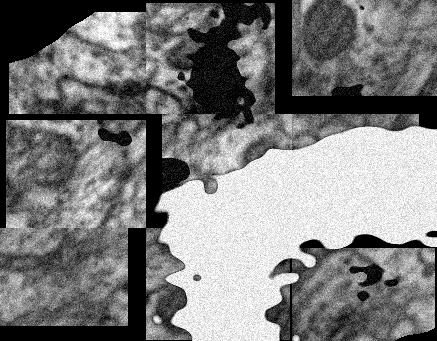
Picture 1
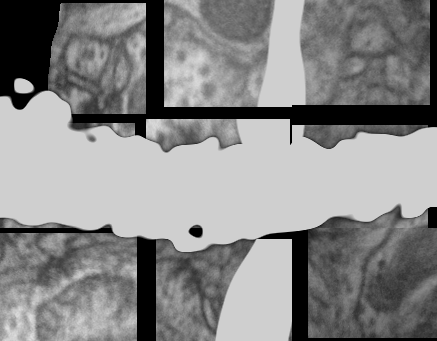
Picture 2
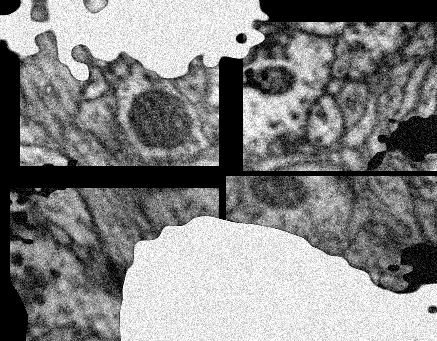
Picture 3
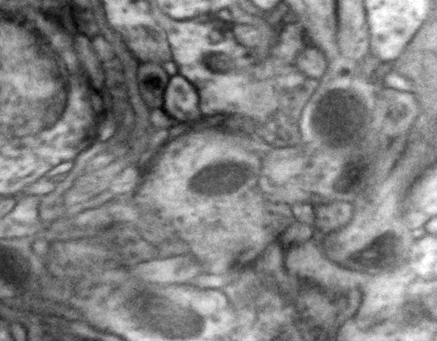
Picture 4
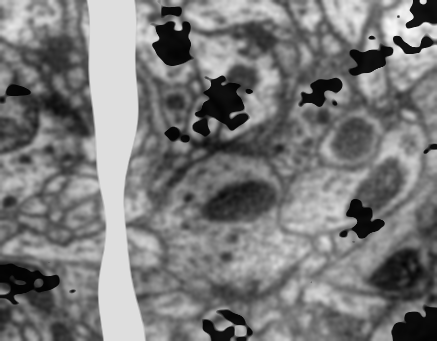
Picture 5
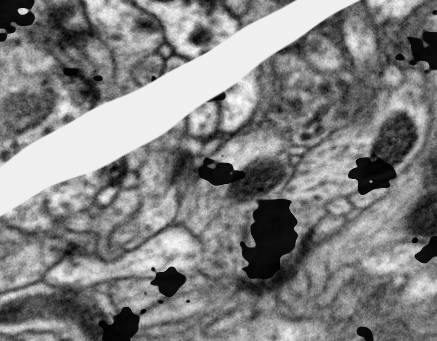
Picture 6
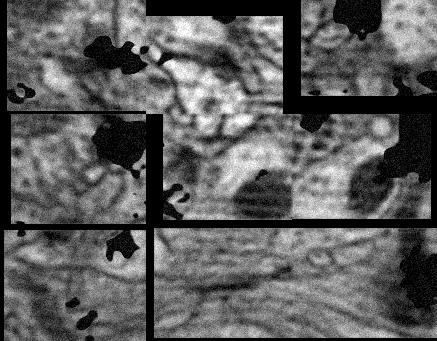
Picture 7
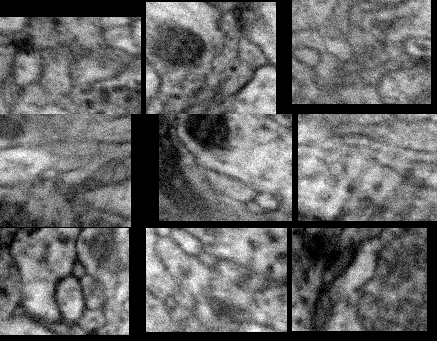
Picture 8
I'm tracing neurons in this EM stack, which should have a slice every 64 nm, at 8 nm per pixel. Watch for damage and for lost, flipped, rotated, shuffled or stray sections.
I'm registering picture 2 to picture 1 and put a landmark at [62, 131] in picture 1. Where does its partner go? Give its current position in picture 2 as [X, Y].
[83, 276]

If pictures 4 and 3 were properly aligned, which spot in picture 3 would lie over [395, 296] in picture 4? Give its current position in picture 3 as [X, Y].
[102, 329]

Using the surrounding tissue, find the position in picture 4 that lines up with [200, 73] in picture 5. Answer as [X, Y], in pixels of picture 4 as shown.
[174, 55]

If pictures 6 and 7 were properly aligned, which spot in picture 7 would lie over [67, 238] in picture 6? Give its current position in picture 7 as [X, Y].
[58, 212]

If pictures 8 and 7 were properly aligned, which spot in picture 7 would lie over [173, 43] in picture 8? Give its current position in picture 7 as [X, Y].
[271, 192]

